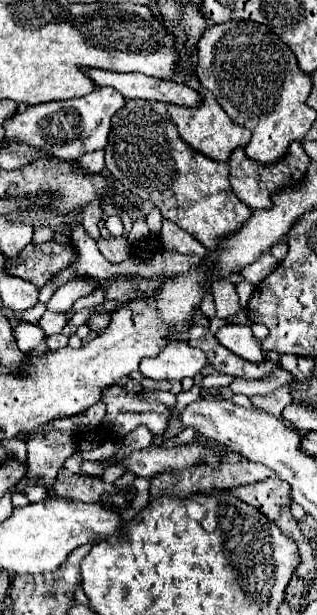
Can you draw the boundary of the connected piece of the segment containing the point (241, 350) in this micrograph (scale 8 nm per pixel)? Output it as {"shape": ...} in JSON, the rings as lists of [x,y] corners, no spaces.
{"shape":[[[227,324],[217,332],[217,340],[231,350],[233,354],[249,360],[249,362],[263,362],[265,352],[261,348],[261,342],[255,338],[249,326],[241,324]]]}

